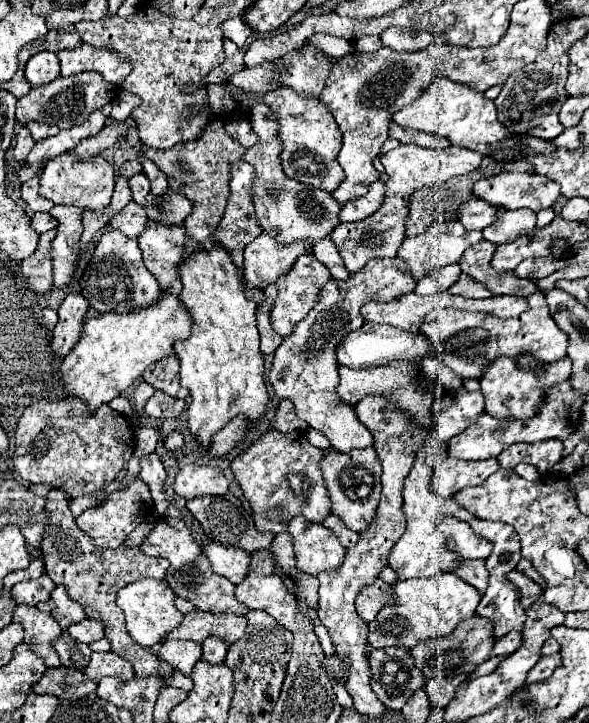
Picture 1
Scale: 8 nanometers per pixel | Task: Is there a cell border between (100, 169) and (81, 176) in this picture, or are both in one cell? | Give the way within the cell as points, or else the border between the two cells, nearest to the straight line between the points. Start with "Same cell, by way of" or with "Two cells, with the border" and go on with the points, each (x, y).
Same cell, by way of (91, 175)

